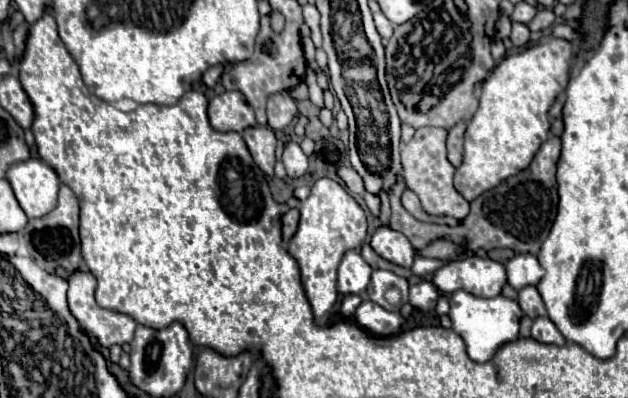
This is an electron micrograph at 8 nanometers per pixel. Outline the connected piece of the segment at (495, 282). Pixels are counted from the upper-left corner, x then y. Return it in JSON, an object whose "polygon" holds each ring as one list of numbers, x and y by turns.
{"polygon":[[470,256,464,260,446,262,434,272,432,284,444,294,466,290,474,296,494,298,506,284,506,272,500,262]]}

